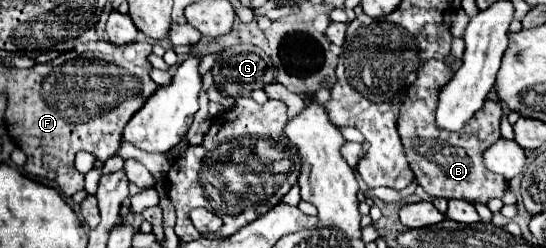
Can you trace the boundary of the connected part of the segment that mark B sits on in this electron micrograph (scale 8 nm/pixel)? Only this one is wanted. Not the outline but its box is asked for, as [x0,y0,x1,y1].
[399,61,509,203]

